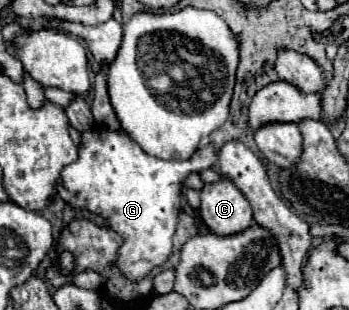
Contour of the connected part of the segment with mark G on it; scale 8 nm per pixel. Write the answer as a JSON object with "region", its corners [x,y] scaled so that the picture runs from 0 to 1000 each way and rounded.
{"region":[[[284,403],[238,429],[226,513],[181,545],[163,616],[169,635],[209,668],[284,687],[307,726],[352,765],[352,790],[335,810],[335,868],[364,900],[404,906],[490,823],[490,765],[507,732],[513,635],[530,571],[610,539],[616,519],[622,494],[610,468],[564,481],[530,519],[467,519],[421,500],[364,429],[330,429]]]}

